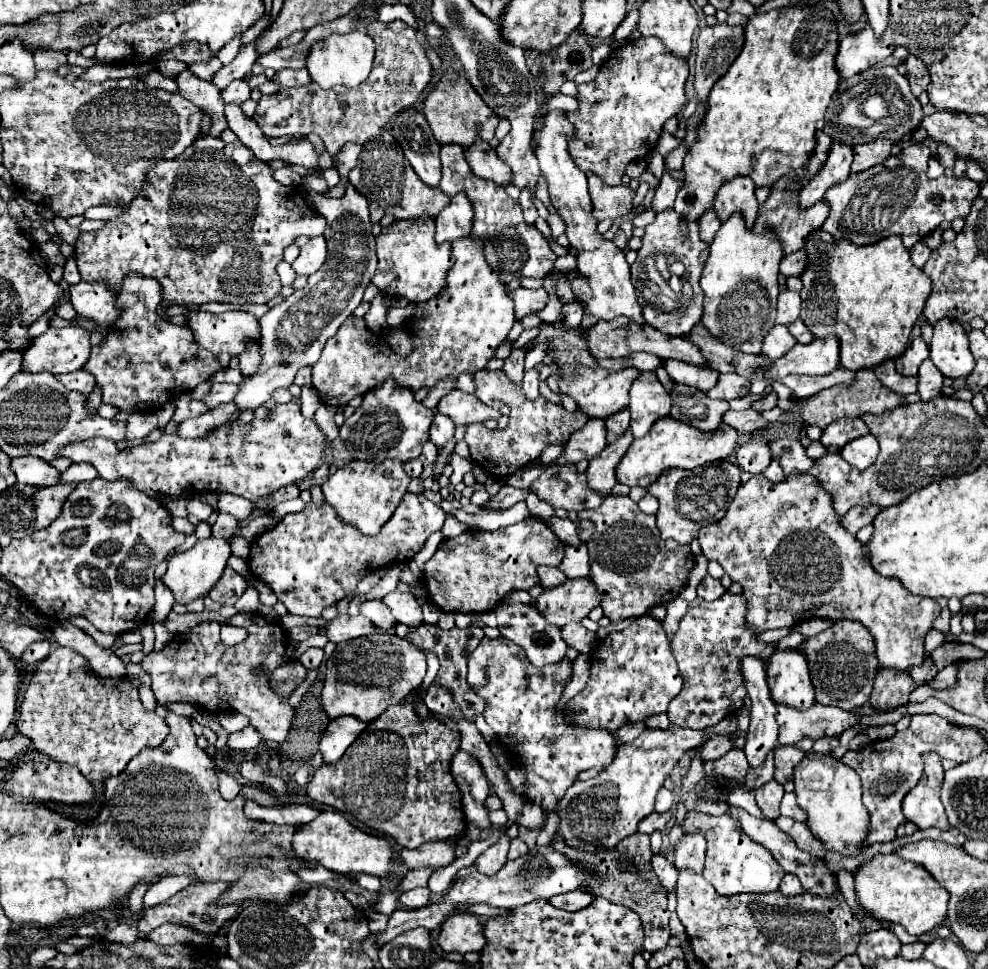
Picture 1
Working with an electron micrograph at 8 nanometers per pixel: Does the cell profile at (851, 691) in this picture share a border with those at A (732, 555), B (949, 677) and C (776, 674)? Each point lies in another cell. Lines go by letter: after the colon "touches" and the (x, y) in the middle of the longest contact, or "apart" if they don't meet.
A: touches (868, 630)
B: apart
C: touches (809, 672)

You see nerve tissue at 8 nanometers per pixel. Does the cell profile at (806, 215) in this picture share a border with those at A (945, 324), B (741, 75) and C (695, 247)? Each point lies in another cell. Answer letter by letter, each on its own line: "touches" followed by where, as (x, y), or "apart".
A: apart
B: touches (788, 185)
C: apart

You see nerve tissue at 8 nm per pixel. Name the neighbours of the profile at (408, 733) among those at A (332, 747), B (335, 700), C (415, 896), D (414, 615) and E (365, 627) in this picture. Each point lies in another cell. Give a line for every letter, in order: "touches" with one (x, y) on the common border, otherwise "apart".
A: touches (346, 749)
B: touches (388, 707)
C: apart
D: apart
E: apart

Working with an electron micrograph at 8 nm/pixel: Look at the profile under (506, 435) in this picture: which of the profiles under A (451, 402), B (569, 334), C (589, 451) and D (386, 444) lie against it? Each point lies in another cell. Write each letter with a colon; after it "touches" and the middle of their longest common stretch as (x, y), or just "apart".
A: touches (485, 403)
B: touches (584, 413)
C: touches (577, 429)
D: apart

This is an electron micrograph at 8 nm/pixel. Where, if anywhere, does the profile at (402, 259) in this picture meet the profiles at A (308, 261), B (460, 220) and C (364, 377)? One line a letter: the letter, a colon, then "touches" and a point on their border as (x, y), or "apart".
A: apart
B: touches (434, 234)
C: touches (444, 277)

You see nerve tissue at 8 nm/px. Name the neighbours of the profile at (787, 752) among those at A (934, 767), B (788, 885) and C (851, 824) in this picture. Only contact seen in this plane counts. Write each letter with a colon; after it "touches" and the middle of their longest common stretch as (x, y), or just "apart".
A: apart
B: apart
C: touches (799, 762)

